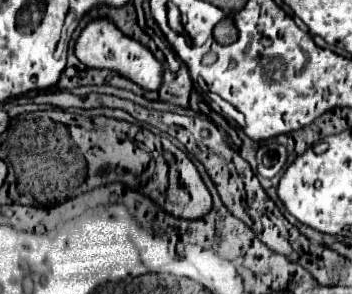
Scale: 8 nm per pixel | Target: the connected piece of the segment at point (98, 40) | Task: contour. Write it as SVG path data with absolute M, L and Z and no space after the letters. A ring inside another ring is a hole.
M107 17L93 19L93 21L89 21L85 25L85 29L81 31L81 35L77 37L75 55L87 67L115 69L115 71L127 75L127 79L137 81L141 87L145 87L149 91L155 91L155 89L161 87L161 73L163 73L161 63L151 55L151 51L147 47L143 47L135 39L129 39Z

